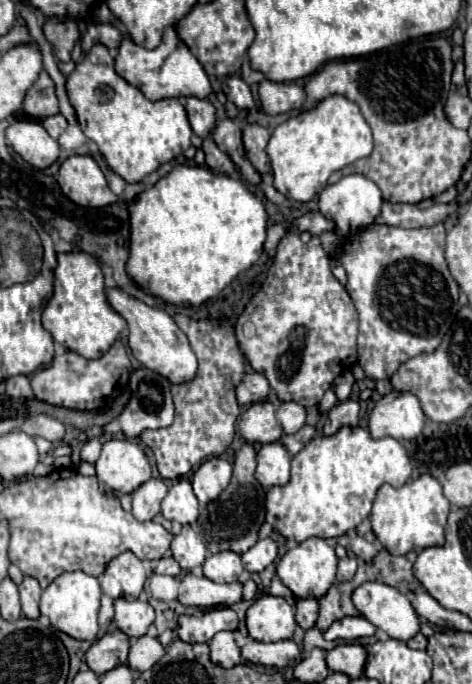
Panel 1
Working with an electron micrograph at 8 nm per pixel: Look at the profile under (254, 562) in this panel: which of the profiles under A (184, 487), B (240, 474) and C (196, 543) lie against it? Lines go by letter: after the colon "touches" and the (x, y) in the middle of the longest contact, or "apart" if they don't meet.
A: apart
B: touches (250, 547)
C: apart

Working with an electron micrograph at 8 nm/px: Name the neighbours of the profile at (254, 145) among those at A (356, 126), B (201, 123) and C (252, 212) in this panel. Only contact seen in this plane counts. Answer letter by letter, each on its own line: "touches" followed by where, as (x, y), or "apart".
A: touches (269, 160)
B: apart
C: apart

